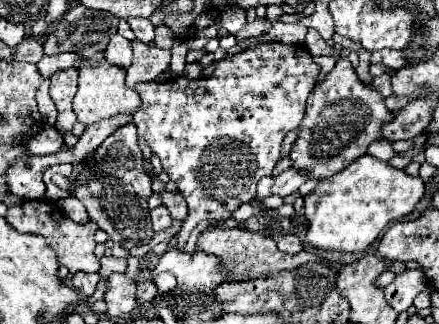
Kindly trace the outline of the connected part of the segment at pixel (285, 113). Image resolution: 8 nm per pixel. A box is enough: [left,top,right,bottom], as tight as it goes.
[134,41,320,251]

